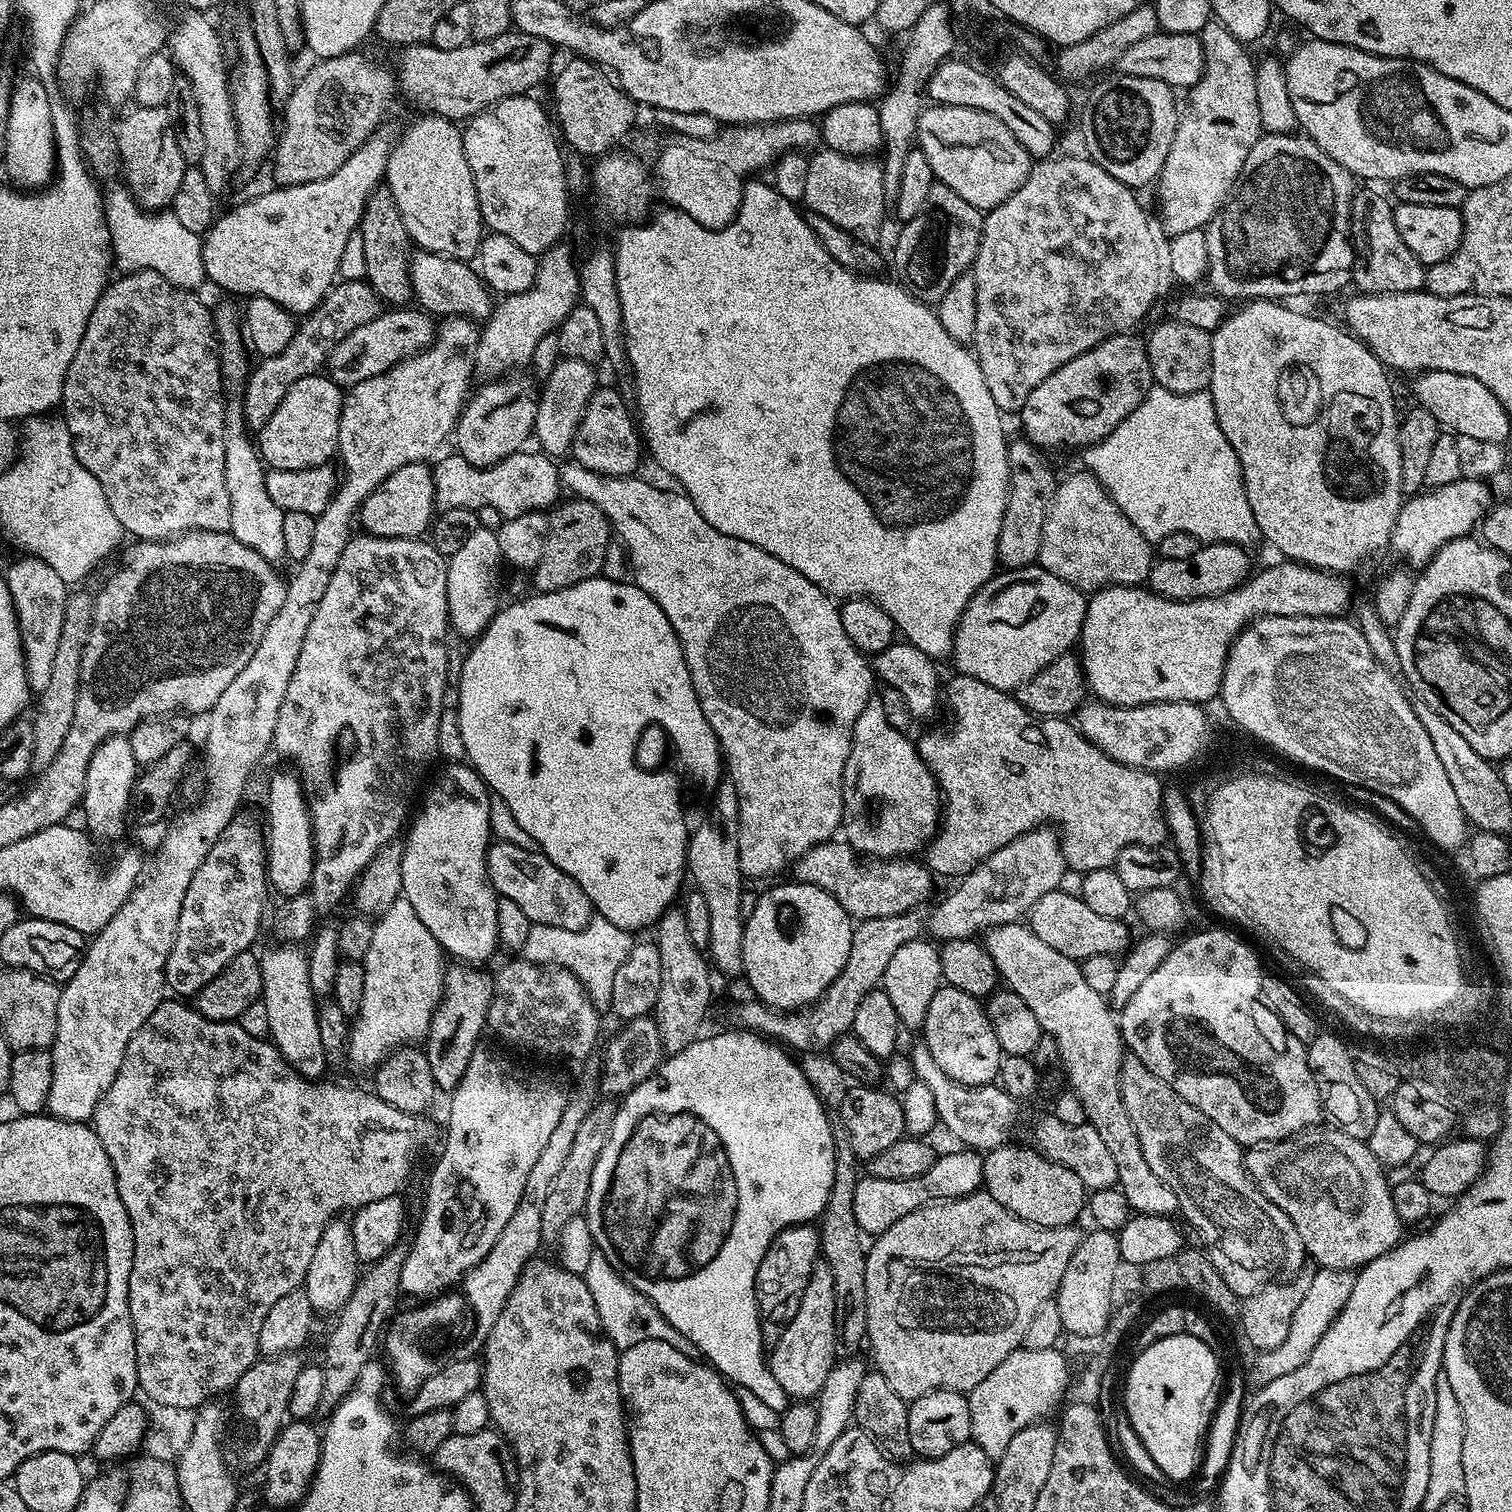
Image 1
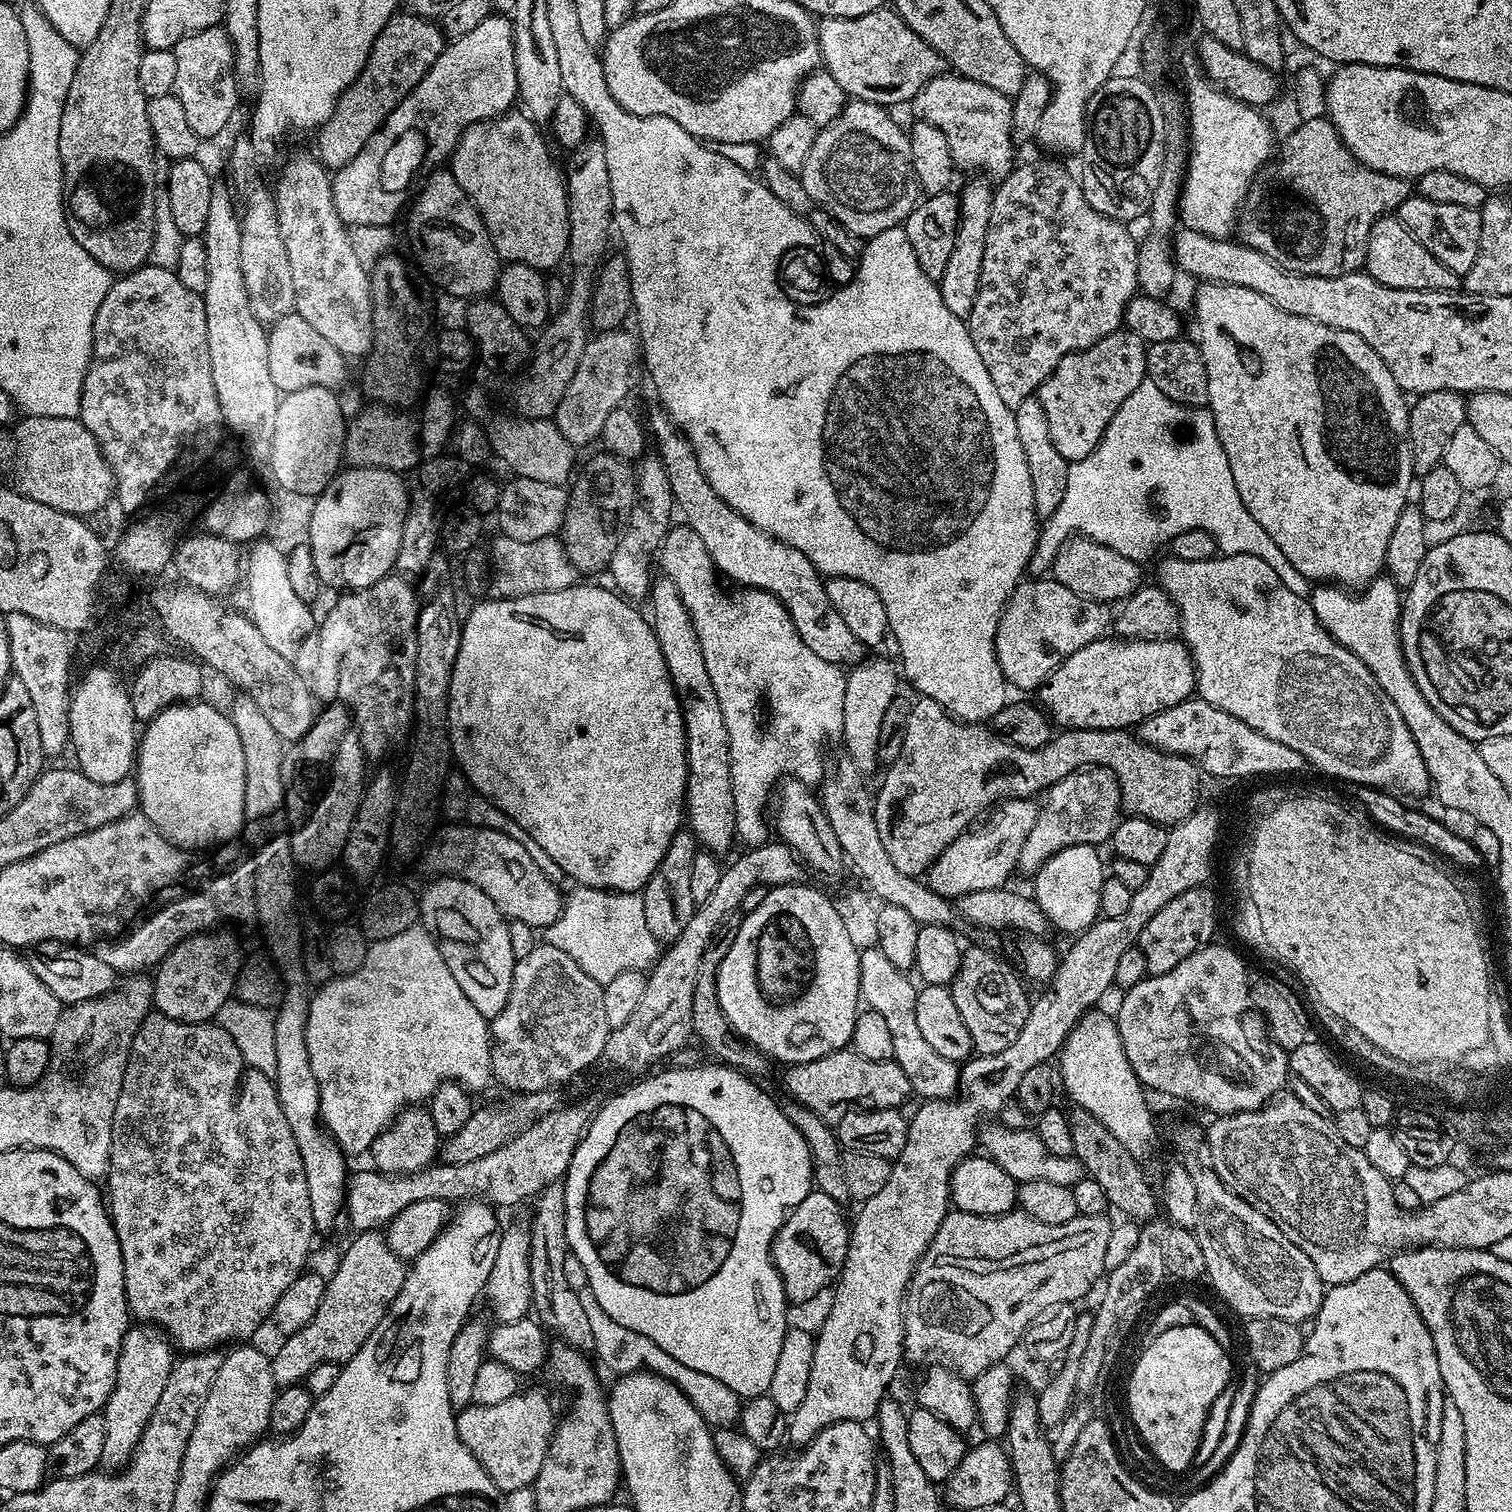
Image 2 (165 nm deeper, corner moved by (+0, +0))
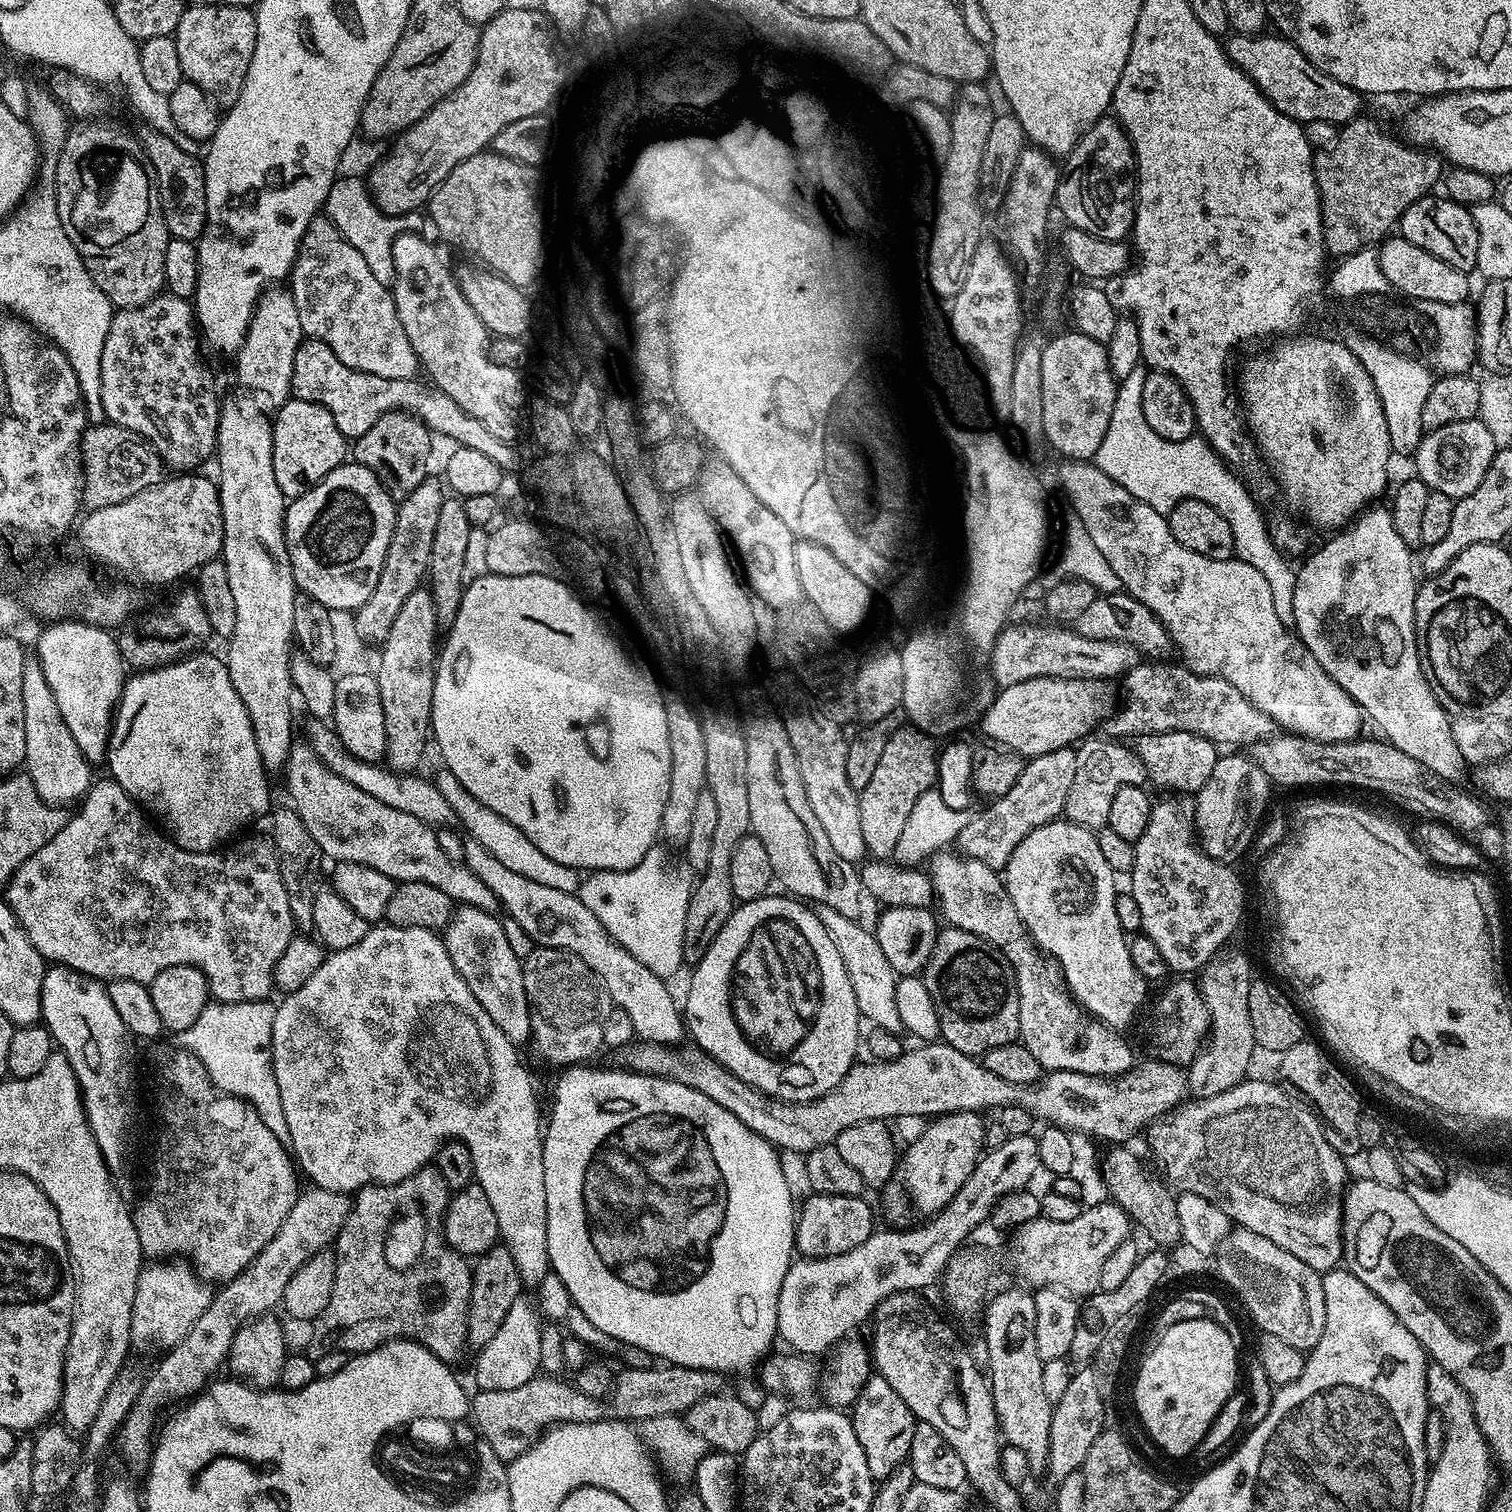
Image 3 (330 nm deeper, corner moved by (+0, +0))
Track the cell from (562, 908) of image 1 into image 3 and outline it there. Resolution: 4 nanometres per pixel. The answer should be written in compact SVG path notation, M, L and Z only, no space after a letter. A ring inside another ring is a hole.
M307 742L293 743L288 762L282 769L283 776L288 783L291 807L296 809L298 818L302 818L325 857L333 856L331 859L336 862L358 862L382 870L382 874L394 882L426 882L438 886L442 894L460 906L481 908L493 914L501 911L499 901L475 871L455 864L455 859L447 860L436 841L437 833L431 827L376 801L332 773Z

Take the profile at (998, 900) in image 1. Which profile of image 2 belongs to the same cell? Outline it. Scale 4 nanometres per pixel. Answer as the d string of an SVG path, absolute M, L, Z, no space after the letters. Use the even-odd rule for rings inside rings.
M1089 766L1081 768L1079 772L1072 772L1069 776L1062 777L1054 787L1047 789L1047 796L1048 801L1043 801L1038 818L1034 822L1034 830L1030 830L1029 837L1022 845L1022 854L1018 865L1021 873L1024 871L1028 874L1034 874L1051 856L1058 854L1058 850L1066 850L1068 846L1107 845L1112 839L1112 831L1116 829L1122 816L1120 787L1115 774L1109 768Z

